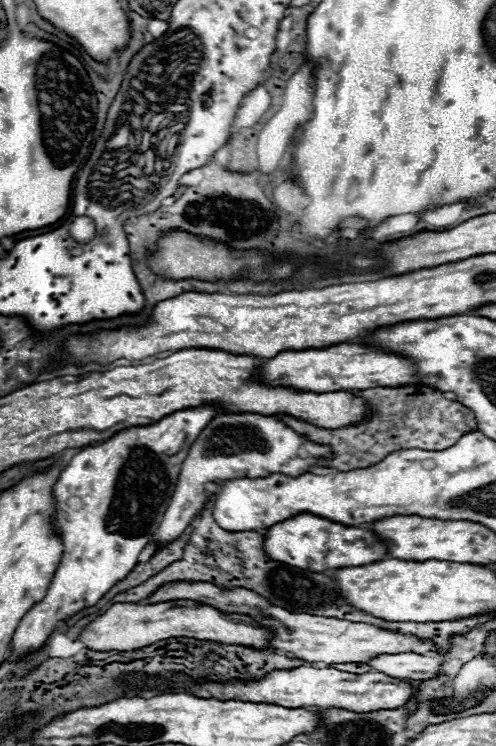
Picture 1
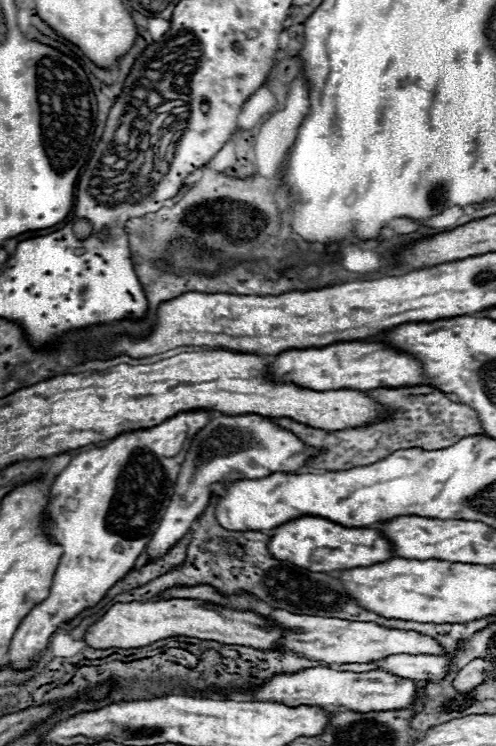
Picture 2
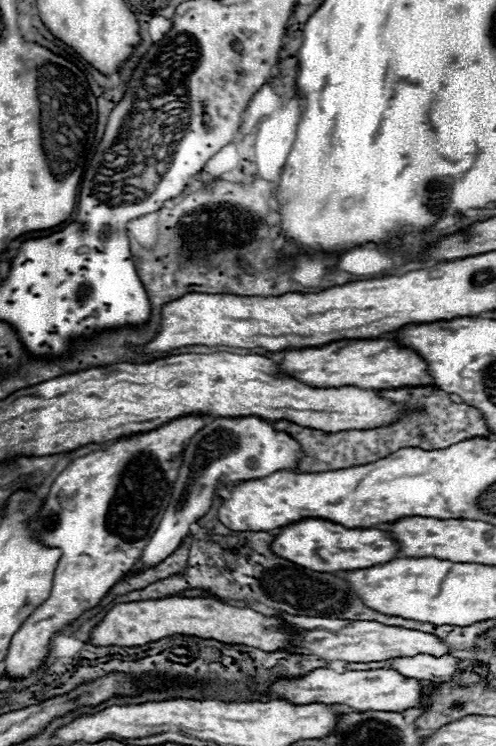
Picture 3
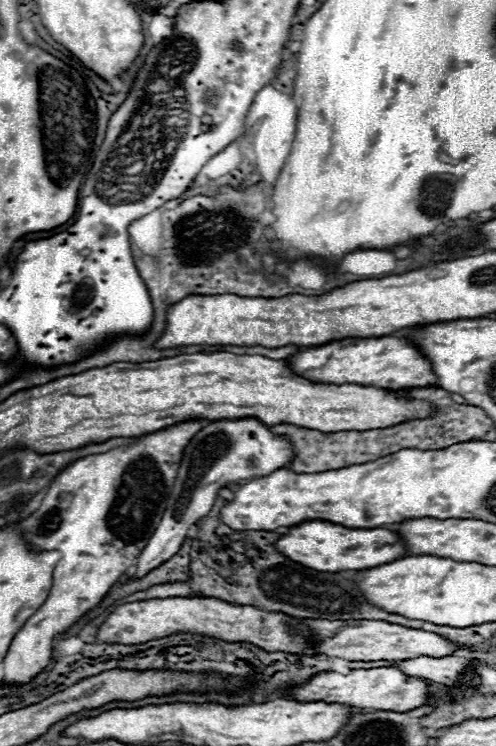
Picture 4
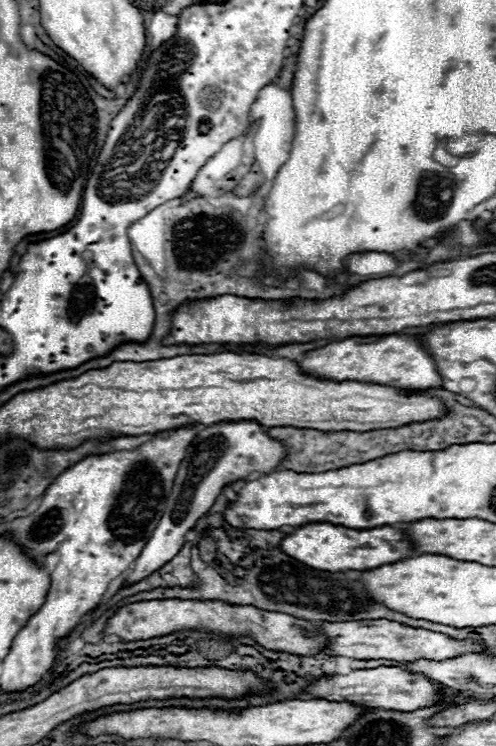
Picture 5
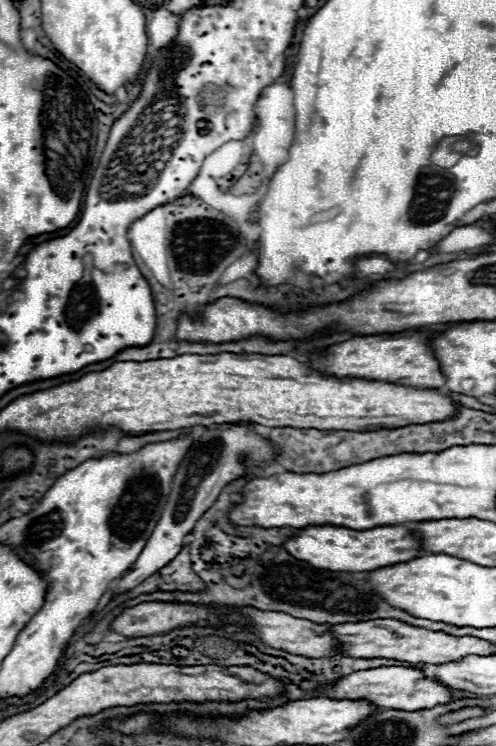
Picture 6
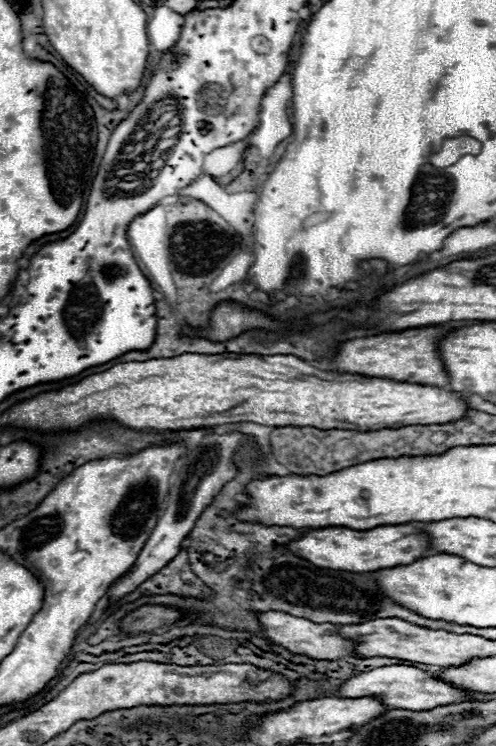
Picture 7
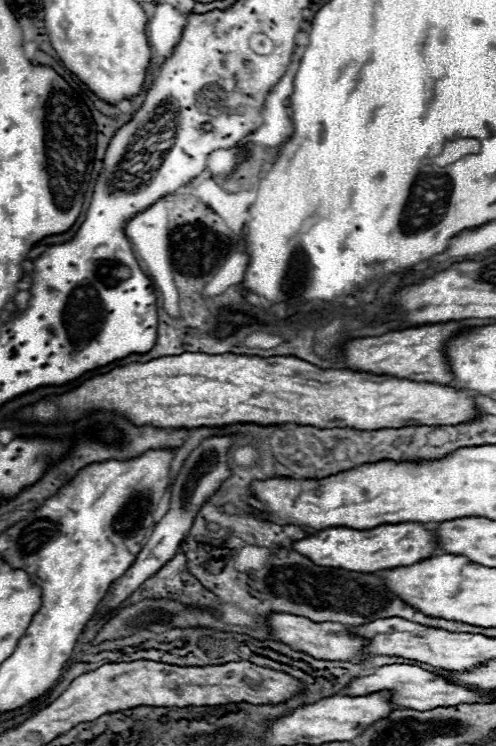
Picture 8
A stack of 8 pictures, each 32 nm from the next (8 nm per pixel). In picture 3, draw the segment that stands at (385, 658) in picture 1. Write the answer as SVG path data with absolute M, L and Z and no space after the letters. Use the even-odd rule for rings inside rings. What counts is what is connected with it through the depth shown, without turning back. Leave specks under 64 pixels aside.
M418 654L418 656L390 658L390 660L386 660L386 668L392 668L406 678L446 682L454 676L454 672L458 672L458 658L454 658L452 654L444 654L440 658L428 656L428 654Z

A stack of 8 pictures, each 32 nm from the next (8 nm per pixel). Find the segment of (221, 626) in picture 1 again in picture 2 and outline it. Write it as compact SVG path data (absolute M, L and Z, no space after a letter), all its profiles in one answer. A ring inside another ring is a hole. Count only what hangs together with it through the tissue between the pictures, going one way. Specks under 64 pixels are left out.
M160 600L160 602L126 602L114 604L98 622L94 622L86 634L84 642L90 648L106 650L106 648L140 648L160 638L170 636L194 636L200 640L216 640L216 642L236 642L240 646L252 646L258 650L272 650L274 644L280 640L280 630L266 622L264 616L238 612L238 610L224 610L220 606L212 606L200 600Z

